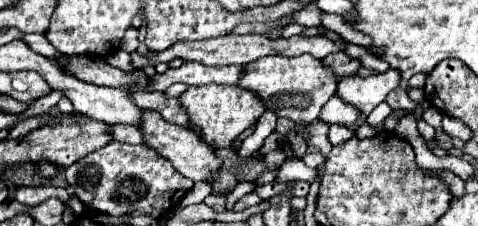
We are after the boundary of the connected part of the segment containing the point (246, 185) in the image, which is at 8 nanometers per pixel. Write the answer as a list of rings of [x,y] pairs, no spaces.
[[[244,181],[240,182],[236,188],[234,188],[234,192],[228,196],[228,210],[232,210],[232,206],[236,204],[236,200],[240,200],[244,194],[248,194],[248,192],[252,192],[252,184],[250,182]]]

